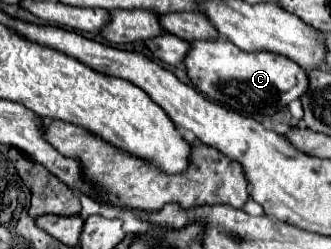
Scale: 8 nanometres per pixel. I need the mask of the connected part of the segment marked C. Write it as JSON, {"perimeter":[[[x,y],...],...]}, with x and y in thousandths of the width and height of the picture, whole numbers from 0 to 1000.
{"perimeter":[[[677,149],[647,165],[574,165],[574,221],[556,237],[562,301],[634,406],[683,414],[731,462],[828,462],[924,365],[924,285],[882,237],[816,205],[731,205]]]}

